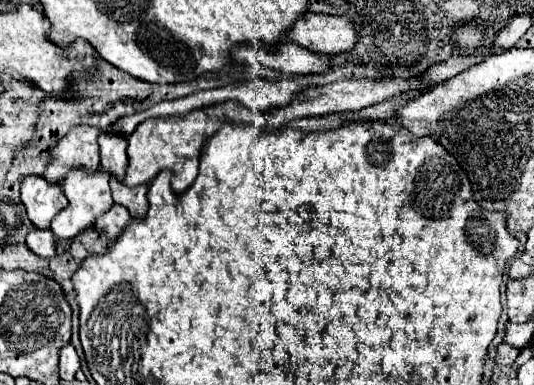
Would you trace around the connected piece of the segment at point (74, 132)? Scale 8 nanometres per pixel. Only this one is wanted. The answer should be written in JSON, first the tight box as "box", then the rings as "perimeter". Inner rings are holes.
{"box":[43,126,99,182],"perimeter":[[[73,126],[71,132],[63,136],[51,150],[51,158],[45,166],[43,176],[47,180],[63,182],[65,172],[71,166],[85,166],[87,170],[95,170],[99,164],[97,134],[99,128],[95,126]]]}

